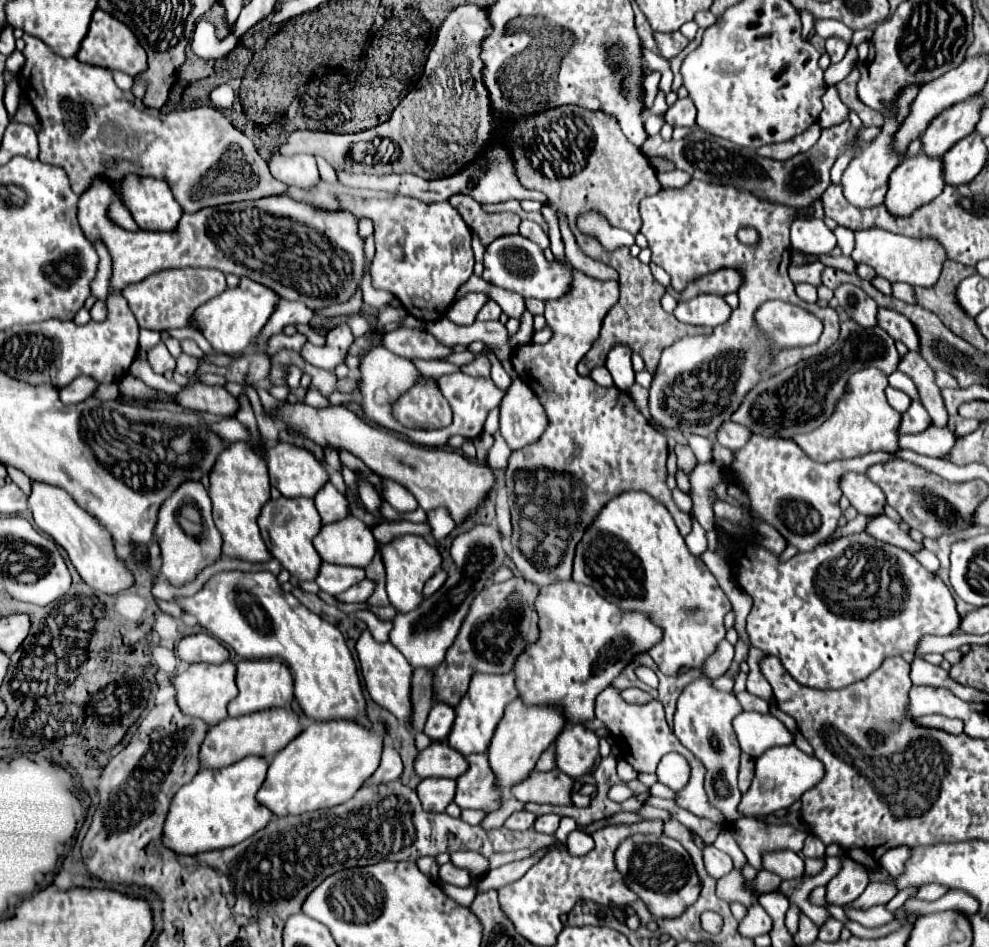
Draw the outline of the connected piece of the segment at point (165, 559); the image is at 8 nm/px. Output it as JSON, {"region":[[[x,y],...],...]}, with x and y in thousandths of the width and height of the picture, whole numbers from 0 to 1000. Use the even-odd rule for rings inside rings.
{"region":[[[189,508],[183,512],[183,516],[179,516],[165,533],[161,540],[161,550],[159,550],[159,559],[157,559],[157,569],[163,578],[163,607],[177,620],[183,620],[187,616],[193,616],[207,599],[215,597],[217,592],[223,590],[223,563],[215,552],[213,546],[213,527],[209,523],[209,516],[199,510],[199,508]],[[191,537],[199,537],[203,544],[203,554],[205,561],[201,565],[191,565],[181,550],[187,550],[187,540]]]}

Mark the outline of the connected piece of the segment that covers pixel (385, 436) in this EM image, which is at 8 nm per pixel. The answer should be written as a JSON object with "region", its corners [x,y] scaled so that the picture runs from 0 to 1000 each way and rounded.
{"region":[[[288,426],[280,438],[284,445],[302,451],[312,464],[321,470],[337,470],[341,474],[349,472],[359,478],[377,499],[385,504],[393,504],[405,510],[412,518],[416,518],[426,537],[438,540],[444,535],[454,537],[458,550],[466,554],[474,544],[478,544],[484,533],[492,527],[494,518],[503,510],[498,495],[480,487],[474,487],[470,480],[460,476],[450,476],[448,472],[430,472],[412,466],[410,461],[399,461],[395,455],[379,453],[365,445],[351,430],[333,428],[329,432],[319,432],[312,428],[292,428]]]}

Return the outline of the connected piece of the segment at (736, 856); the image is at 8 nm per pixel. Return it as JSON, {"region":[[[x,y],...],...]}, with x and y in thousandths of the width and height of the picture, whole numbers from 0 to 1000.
{"region":[[[730,876],[726,882],[726,897],[732,898],[733,901],[739,903],[741,911],[743,911],[743,918],[749,918],[749,913],[753,911],[753,903],[749,901],[745,888],[741,886],[741,882],[737,880],[737,876]]]}

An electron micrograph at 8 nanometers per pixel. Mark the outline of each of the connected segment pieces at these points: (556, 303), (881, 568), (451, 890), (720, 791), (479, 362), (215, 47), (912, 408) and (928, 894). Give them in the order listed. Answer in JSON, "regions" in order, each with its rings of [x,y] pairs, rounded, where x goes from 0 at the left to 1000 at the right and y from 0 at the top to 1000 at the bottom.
{"regions":[[[[579,286],[577,309],[573,309],[569,316],[551,319],[550,335],[557,342],[559,358],[553,360],[551,364],[531,362],[531,364],[521,366],[517,373],[517,383],[519,383],[521,394],[525,396],[525,400],[529,400],[539,411],[539,415],[545,419],[555,440],[551,459],[539,466],[539,470],[531,470],[531,474],[519,476],[515,483],[515,493],[511,497],[515,535],[517,535],[517,552],[519,552],[517,590],[523,597],[527,609],[531,609],[543,620],[577,611],[577,597],[579,597],[583,571],[587,569],[589,561],[598,554],[608,533],[612,533],[618,525],[630,518],[640,516],[640,518],[652,518],[660,523],[664,529],[668,529],[676,537],[689,565],[695,565],[699,561],[697,542],[691,542],[683,533],[679,518],[672,512],[674,464],[656,449],[656,445],[646,436],[642,426],[640,426],[640,434],[636,434],[636,428],[638,428],[636,415],[624,409],[616,409],[616,411],[606,409],[604,404],[600,404],[598,398],[587,398],[581,390],[583,381],[596,371],[598,362],[604,358],[608,339],[614,333],[614,328],[624,320],[624,316],[626,316],[626,301],[622,297],[608,299],[585,286]]],[[[723,548],[723,556],[731,556],[733,563],[747,567],[747,582],[745,582],[745,586],[741,590],[741,603],[743,603],[743,609],[745,609],[747,618],[761,630],[761,643],[759,643],[759,647],[755,652],[755,671],[757,671],[759,681],[767,683],[776,692],[786,692],[790,696],[792,704],[802,713],[802,717],[808,719],[814,725],[824,725],[824,728],[850,728],[850,725],[856,725],[856,723],[860,723],[865,719],[871,719],[873,715],[881,713],[885,706],[889,706],[889,702],[893,700],[893,696],[903,694],[903,692],[911,692],[913,687],[925,687],[925,681],[927,681],[927,677],[929,677],[931,671],[935,671],[935,668],[941,668],[941,671],[960,671],[964,666],[968,666],[972,658],[972,652],[968,647],[968,641],[966,641],[966,633],[964,633],[962,622],[945,605],[937,603],[915,580],[909,580],[905,576],[887,571],[887,569],[879,567],[879,563],[875,563],[875,561],[873,563],[865,563],[865,565],[846,567],[846,569],[842,569],[838,573],[832,573],[832,576],[824,578],[818,584],[806,584],[798,592],[788,595],[788,588],[786,586],[774,582],[771,578],[767,578],[757,567],[751,569],[749,563],[747,563],[747,559],[741,556],[739,552],[735,552],[731,548]]],[[[444,932],[446,935],[446,939],[448,939],[448,943],[450,945],[454,945],[458,951],[462,951],[462,954],[466,954],[466,956],[474,956],[476,951],[478,951],[478,947],[480,947],[480,937],[478,937],[478,932],[474,935],[474,937],[470,937],[470,939],[466,939],[466,937],[460,937],[460,935],[454,935],[454,932]]],[[[707,717],[691,728],[685,740],[680,774],[683,778],[715,810],[713,818],[713,835],[717,848],[729,856],[731,871],[737,873],[745,869],[751,861],[747,859],[749,835],[746,832],[749,790],[745,787],[743,772],[739,768],[739,759],[749,753],[749,747],[741,732],[731,732],[719,725],[719,719]]],[[[482,375],[476,383],[472,385],[466,385],[464,388],[468,394],[476,396],[476,398],[494,398],[494,390],[496,390],[496,383],[490,375]]],[[[200,22],[195,34],[193,54],[199,56],[199,60],[203,62],[223,62],[238,48],[240,48],[240,41],[236,37],[230,37],[228,41],[219,41],[215,25],[210,22]]],[[[921,426],[915,436],[911,436],[911,447],[909,447],[909,459],[913,457],[929,457],[935,455],[935,451],[941,447],[939,436],[933,432],[931,426]]],[[[933,935],[923,947],[933,949],[933,951],[945,951],[951,945],[956,945],[956,941],[958,941],[958,937],[953,937],[953,935]]]]}

